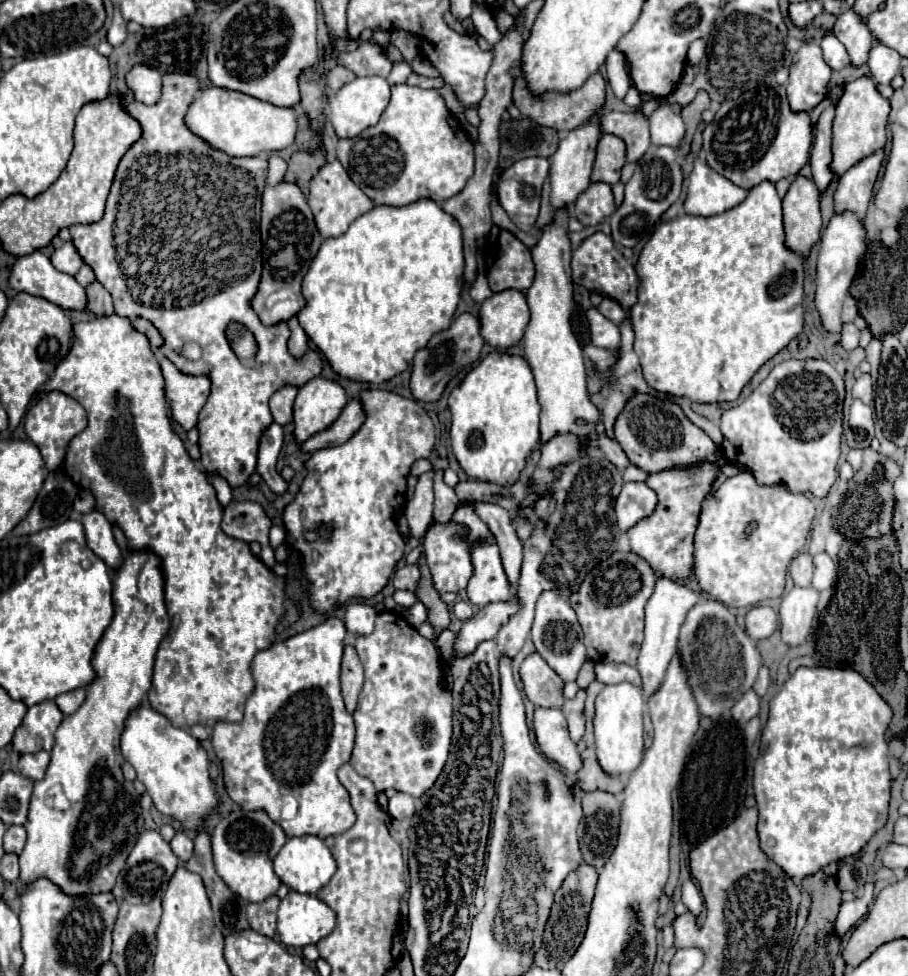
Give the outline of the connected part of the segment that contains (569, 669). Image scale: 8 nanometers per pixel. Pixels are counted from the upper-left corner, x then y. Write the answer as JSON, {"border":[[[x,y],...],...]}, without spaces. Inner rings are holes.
{"border":[[[556,592],[540,594],[540,598],[536,602],[536,618],[534,618],[534,626],[532,626],[532,642],[536,646],[536,652],[548,662],[548,666],[564,682],[576,680],[578,670],[588,660],[582,638],[584,638],[584,634],[580,630],[580,624],[576,620],[576,614],[570,608],[570,604],[566,600],[562,600]]]}

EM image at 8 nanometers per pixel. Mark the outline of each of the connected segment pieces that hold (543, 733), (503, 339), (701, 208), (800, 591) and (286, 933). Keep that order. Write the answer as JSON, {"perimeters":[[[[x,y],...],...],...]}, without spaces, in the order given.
{"perimeters":[[[[536,708],[534,732],[536,732],[536,742],[540,750],[546,754],[546,758],[554,760],[570,774],[580,770],[582,760],[576,750],[576,744],[568,736],[566,718],[560,710]]],[[[504,290],[480,306],[480,334],[492,348],[512,348],[528,326],[526,296],[518,290]]],[[[702,158],[694,160],[690,186],[686,196],[686,212],[692,216],[722,214],[746,198],[746,190],[716,174]]],[[[794,586],[780,604],[780,634],[782,640],[790,646],[800,646],[810,628],[812,618],[816,614],[818,592],[814,588]]],[[[290,890],[278,908],[278,936],[290,948],[304,948],[328,936],[336,926],[334,910],[312,894]]]]}

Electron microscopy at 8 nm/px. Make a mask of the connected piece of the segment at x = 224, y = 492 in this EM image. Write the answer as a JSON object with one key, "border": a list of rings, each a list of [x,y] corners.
{"border":[[[208,474],[208,480],[210,480],[210,484],[216,488],[218,502],[220,502],[222,506],[226,506],[226,504],[232,500],[232,490],[230,490],[228,482],[226,482],[222,476],[218,476],[218,474]]]}

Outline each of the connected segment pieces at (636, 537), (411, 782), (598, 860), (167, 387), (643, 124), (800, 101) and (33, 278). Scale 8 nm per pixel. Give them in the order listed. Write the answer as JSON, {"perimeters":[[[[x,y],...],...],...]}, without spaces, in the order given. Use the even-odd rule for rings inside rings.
{"perimeters":[[[[716,444],[716,462],[698,462],[696,466],[678,466],[672,470],[662,470],[650,474],[646,484],[656,492],[658,504],[656,510],[636,522],[632,530],[628,530],[630,550],[644,558],[656,576],[670,578],[676,584],[690,584],[690,574],[694,566],[694,532],[698,528],[698,518],[702,510],[702,502],[712,492],[712,484],[716,482],[720,468],[726,466],[728,460],[724,458],[722,446]]],[[[380,612],[376,616],[374,632],[368,636],[356,636],[354,648],[364,666],[364,686],[354,712],[356,746],[352,750],[350,766],[360,776],[370,778],[378,792],[394,788],[420,798],[440,776],[448,760],[452,740],[452,694],[440,684],[442,672],[436,646],[434,642],[422,638],[400,614]]],[[[604,790],[582,794],[584,816],[578,826],[578,842],[584,862],[596,870],[602,870],[616,846],[620,806],[620,796],[608,794]]],[[[160,356],[164,376],[164,394],[172,410],[172,420],[184,430],[192,430],[198,422],[198,412],[208,400],[210,380],[206,376],[186,376],[168,358]]],[[[608,112],[600,118],[600,132],[620,136],[628,146],[628,162],[638,162],[650,148],[648,118],[634,112]]],[[[806,40],[794,54],[788,78],[788,100],[792,110],[812,110],[826,96],[832,68],[822,58],[822,48]]],[[[34,250],[32,254],[26,256],[16,256],[12,268],[10,268],[10,278],[8,278],[10,288],[14,288],[16,292],[28,292],[32,296],[40,296],[46,298],[62,308],[68,310],[84,310],[86,308],[86,290],[68,274],[56,270],[50,262],[50,258],[46,254],[42,254],[40,250]]]]}

